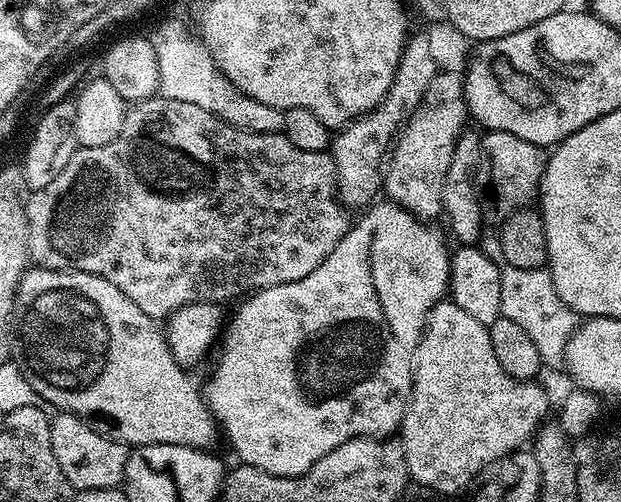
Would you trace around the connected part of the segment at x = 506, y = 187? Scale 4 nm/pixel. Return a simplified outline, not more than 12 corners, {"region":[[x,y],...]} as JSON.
{"region":[[510,132],[480,139],[485,223],[537,201],[549,151]]}

